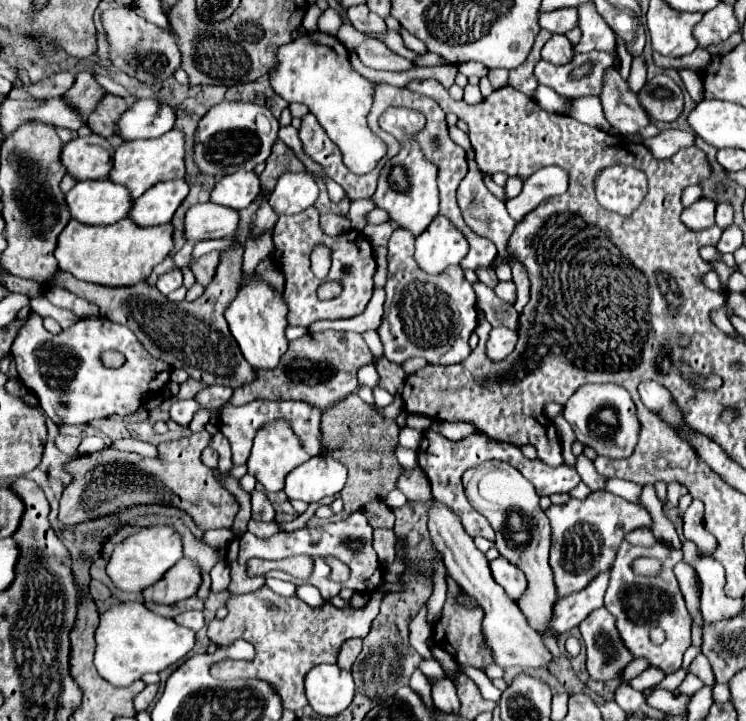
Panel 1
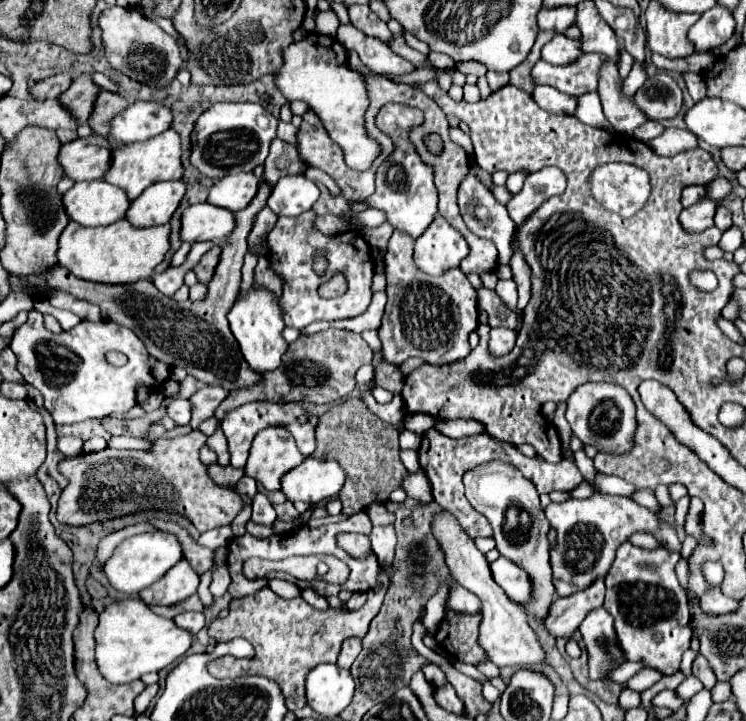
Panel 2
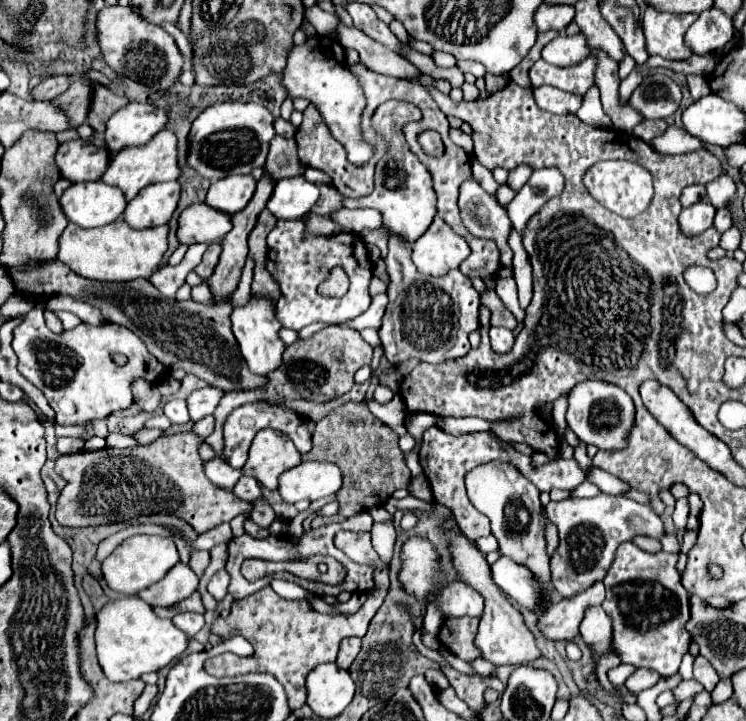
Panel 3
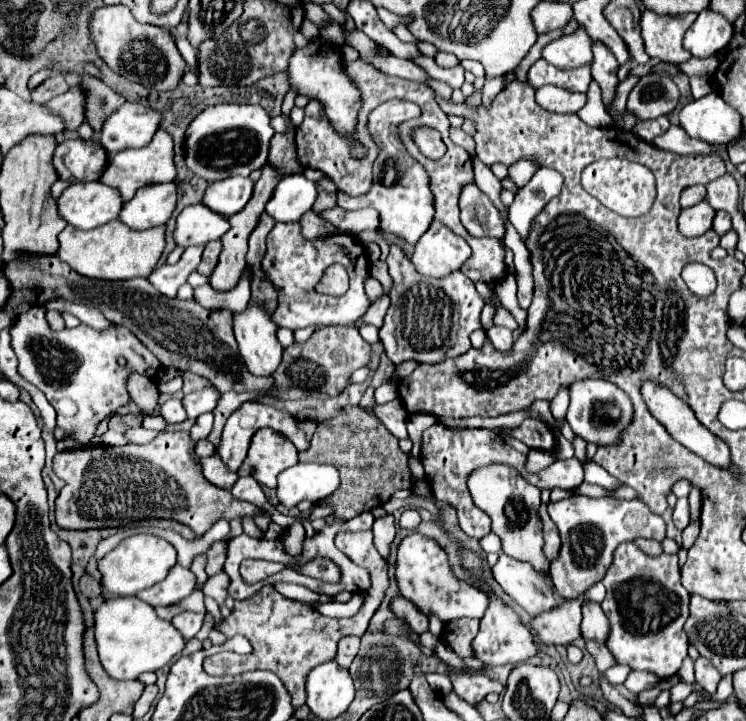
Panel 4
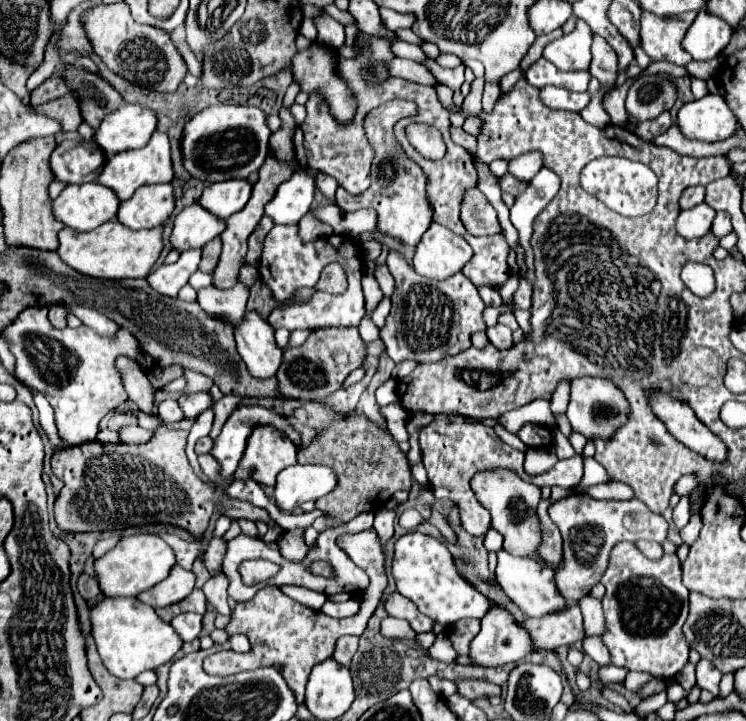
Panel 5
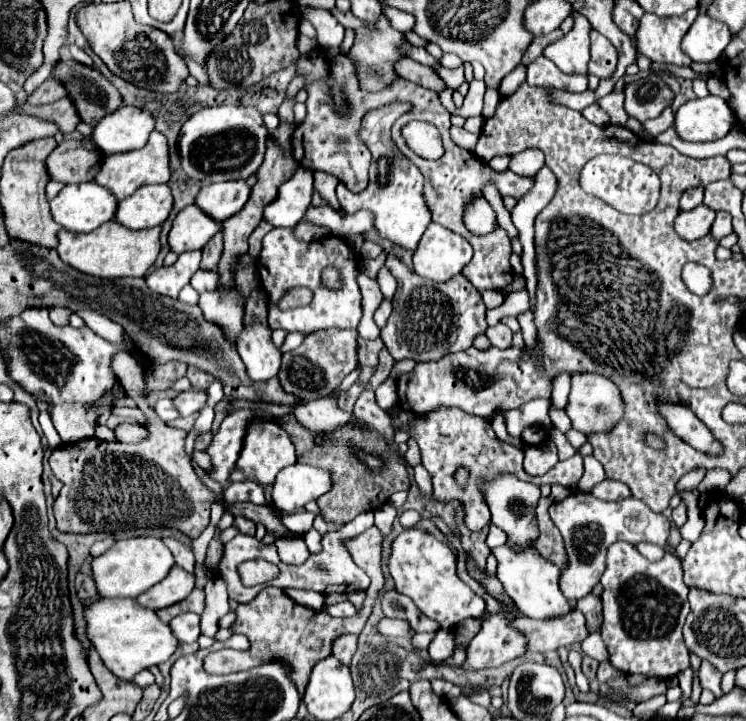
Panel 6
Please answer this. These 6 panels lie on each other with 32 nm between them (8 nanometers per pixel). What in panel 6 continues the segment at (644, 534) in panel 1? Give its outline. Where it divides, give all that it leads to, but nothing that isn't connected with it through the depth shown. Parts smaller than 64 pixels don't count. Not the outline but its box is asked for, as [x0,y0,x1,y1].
[636,544,664,562]

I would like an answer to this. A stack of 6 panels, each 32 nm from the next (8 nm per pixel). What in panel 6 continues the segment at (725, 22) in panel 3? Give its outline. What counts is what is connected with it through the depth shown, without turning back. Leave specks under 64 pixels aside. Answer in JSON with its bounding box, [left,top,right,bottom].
[682,14,730,64]

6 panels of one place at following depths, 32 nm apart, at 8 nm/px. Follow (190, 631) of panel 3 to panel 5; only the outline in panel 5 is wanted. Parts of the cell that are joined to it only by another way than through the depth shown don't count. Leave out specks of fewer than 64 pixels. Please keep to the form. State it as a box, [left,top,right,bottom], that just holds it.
[170,612,202,642]

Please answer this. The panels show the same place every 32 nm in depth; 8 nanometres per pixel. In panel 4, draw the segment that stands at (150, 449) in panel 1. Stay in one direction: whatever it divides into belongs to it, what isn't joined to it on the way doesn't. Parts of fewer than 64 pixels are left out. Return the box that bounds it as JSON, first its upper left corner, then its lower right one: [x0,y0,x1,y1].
[100,429,129,446]

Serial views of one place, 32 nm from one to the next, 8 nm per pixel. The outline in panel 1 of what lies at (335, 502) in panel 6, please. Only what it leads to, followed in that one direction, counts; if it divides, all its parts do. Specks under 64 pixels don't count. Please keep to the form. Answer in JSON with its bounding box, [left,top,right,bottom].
[320,394,402,514]

